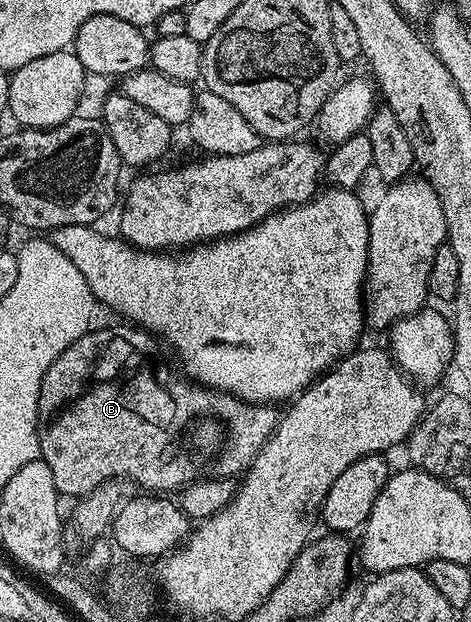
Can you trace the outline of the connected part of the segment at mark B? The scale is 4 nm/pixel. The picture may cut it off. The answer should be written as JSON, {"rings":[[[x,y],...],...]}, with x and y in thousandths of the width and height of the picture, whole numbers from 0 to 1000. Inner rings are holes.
{"rings":[[[253,521],[238,531],[208,531],[195,527],[185,535],[174,537],[96,598],[91,616],[83,625],[83,736],[104,749],[113,759],[113,772],[127,796],[159,794],[174,797],[189,793],[206,778],[214,778],[234,768],[274,768],[287,777],[289,783],[308,786],[312,791],[365,791],[378,789],[382,783],[401,775],[418,775],[427,768],[499,768],[514,764],[533,741],[550,732],[550,722],[575,704],[575,698],[592,685],[597,670],[594,661],[575,650],[527,650],[499,640],[490,633],[480,633],[473,627],[446,627],[439,621],[427,621],[420,614],[395,606],[372,603],[372,595],[338,571],[333,545],[327,537],[312,535],[301,527],[289,527],[278,521]],[[117,640],[142,640],[142,659],[134,666],[117,666]]]}

